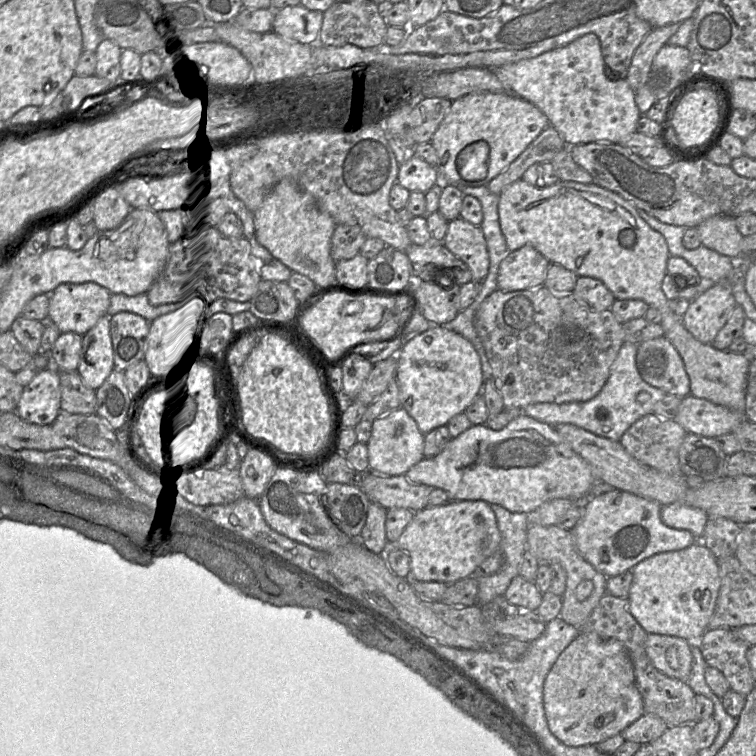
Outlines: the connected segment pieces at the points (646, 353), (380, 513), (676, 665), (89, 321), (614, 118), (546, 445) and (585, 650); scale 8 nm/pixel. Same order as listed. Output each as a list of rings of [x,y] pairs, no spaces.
[[[665,337],[637,344],[636,367],[649,385],[684,398],[690,394],[690,381],[681,356]]]
[[[370,502],[365,525],[359,535],[359,541],[363,546],[376,554],[382,553],[387,544],[386,515],[387,509],[385,507]]]
[[[647,634],[645,650],[657,670],[687,684],[693,662],[689,641],[674,636]]]
[[[62,283],[49,295],[49,320],[62,332],[86,334],[107,314],[111,292],[94,283]]]
[[[593,33],[535,58],[489,69],[494,70],[511,93],[539,108],[567,146],[620,143],[637,131],[641,112],[635,102],[635,92],[625,78],[607,78],[600,41]]]
[[[525,414],[511,420],[507,426],[494,431],[486,426],[472,425],[451,439],[436,456],[423,458],[406,473],[415,484],[424,484],[444,490],[452,501],[479,500],[497,504],[514,513],[534,513],[543,503],[558,499],[586,501],[597,479],[590,465],[556,432],[553,426]]]
[[[595,632],[579,633],[559,655],[544,681],[543,702],[550,731],[562,743],[574,747],[607,740],[644,715],[626,647]]]

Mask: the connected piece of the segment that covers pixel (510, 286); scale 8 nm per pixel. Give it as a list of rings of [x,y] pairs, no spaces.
[[[533,246],[511,251],[500,263],[497,284],[505,292],[544,286],[550,262]]]

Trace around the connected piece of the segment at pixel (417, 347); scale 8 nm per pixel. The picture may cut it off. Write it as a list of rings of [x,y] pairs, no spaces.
[[[431,325],[425,332],[408,340],[396,357],[396,380],[401,406],[415,420],[423,434],[447,425],[451,418],[463,413],[482,393],[483,376],[479,355],[467,339],[442,325]]]

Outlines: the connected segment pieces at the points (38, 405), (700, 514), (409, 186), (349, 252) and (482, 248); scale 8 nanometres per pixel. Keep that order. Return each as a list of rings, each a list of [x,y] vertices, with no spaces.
[[[43,369],[24,387],[16,413],[32,424],[51,424],[62,412],[61,394],[60,371]]]
[[[673,502],[661,506],[661,519],[671,528],[690,531],[698,540],[703,534],[709,516],[700,508]]]
[[[411,154],[399,165],[397,183],[410,192],[428,192],[434,185],[441,182],[438,170]]]
[[[337,224],[331,239],[331,256],[335,262],[359,254],[366,235],[356,225]]]
[[[461,217],[451,220],[442,243],[468,266],[473,282],[480,284],[485,279],[489,270],[489,255],[480,226],[475,226]]]

